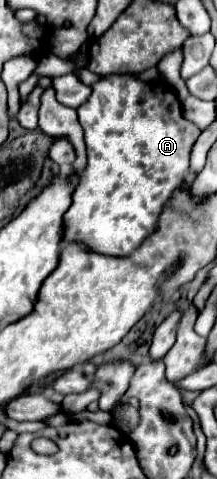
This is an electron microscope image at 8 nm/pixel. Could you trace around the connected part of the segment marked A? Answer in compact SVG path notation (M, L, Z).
M111 74L91 84L91 96L77 108L77 112L79 124L85 130L89 162L73 190L73 204L63 216L63 242L83 244L85 250L105 256L129 256L157 230L165 204L183 184L189 170L189 152L201 130L193 122L185 120L181 114L181 102L167 82L143 82L133 74Z

